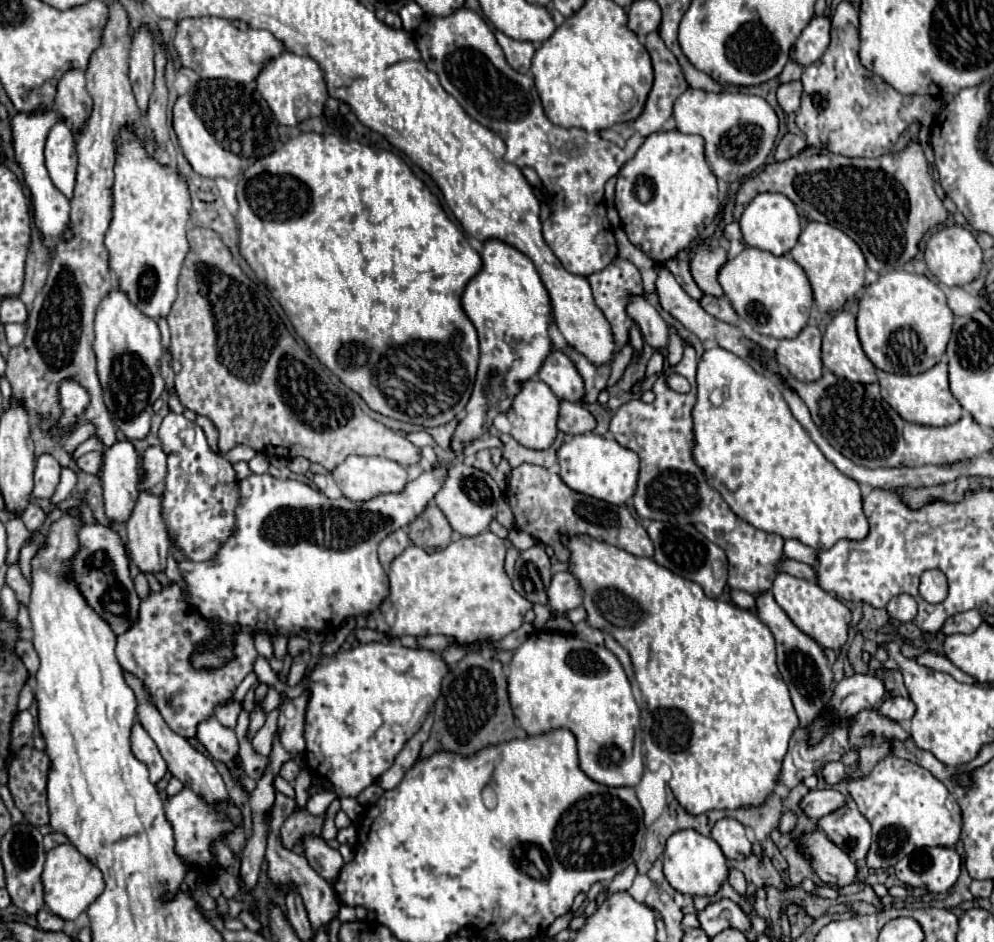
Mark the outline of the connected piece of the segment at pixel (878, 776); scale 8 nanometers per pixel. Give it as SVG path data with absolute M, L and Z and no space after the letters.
M885 757L871 775L849 781L847 791L873 827L873 843L867 855L867 865L873 869L889 869L921 847L955 847L959 841L963 819L955 795L927 769L907 759Z

